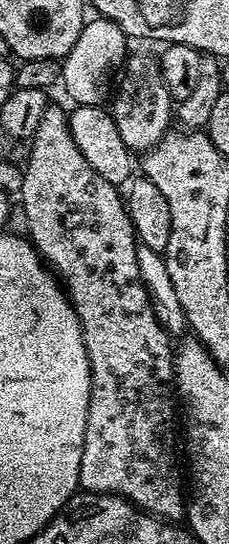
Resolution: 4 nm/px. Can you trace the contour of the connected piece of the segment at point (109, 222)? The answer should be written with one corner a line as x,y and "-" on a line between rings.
55,104
45,106
42,112
42,120
38,120
38,128
30,140
29,146
32,147
28,150
28,163
24,166
24,179
20,182
20,206
24,209
25,220
28,221
27,237
40,253
40,257
58,275
68,299
72,302
72,307
82,328
82,340
86,344
86,356
90,360
90,404
86,416
86,436
82,444
79,489
81,491
93,490
92,494
96,496
116,494
119,498
125,498
127,502
131,502
137,510
142,510
144,513
152,515
153,518
176,524
185,517
186,494
185,491
184,494
180,491
180,474
175,470
176,438
178,442
178,430
176,434
178,406
174,401
174,375
172,373
174,346
168,343
170,335
157,320
150,296
142,284
142,276
138,272
138,252
136,251
138,239
134,224
128,215
125,199
117,186
110,184
110,180
102,180
102,176
98,176
98,172
94,172
94,168
90,168
90,164
86,164
86,156
82,156
82,152
78,152
78,144
74,144
74,136
70,136
68,115
67,109
63,110
62,107
55,106

